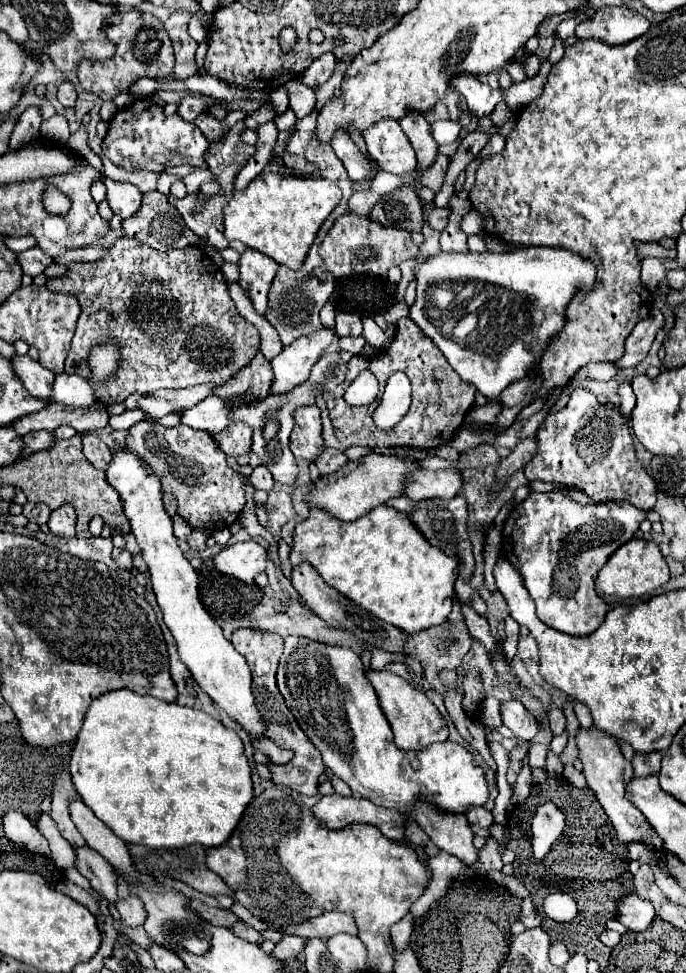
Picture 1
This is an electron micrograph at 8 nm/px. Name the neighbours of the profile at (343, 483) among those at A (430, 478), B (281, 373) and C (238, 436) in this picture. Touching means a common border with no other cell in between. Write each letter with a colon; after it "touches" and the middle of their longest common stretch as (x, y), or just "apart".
A: touches (407, 477)
B: apart
C: apart

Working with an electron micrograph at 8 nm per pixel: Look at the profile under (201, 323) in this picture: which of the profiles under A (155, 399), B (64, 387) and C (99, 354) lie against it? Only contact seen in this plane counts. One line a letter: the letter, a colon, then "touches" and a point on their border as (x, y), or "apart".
A: touches (180, 388)
B: touches (76, 374)
C: touches (117, 363)

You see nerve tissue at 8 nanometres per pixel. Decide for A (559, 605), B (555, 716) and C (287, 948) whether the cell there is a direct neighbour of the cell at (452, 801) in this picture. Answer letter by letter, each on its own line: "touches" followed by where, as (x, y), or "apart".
A: apart
B: apart
C: apart

